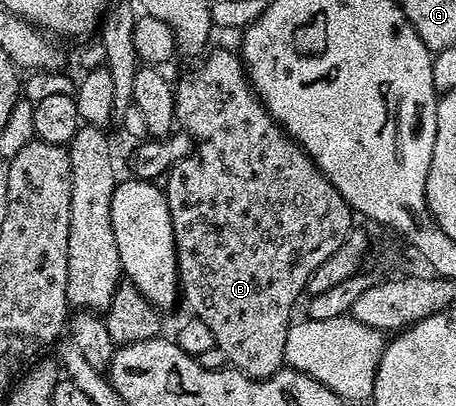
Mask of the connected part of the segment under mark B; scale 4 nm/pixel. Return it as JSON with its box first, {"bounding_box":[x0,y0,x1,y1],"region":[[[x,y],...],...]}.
{"bounding_box":[164,50,356,378],"region":[[[212,50],[201,59],[203,62],[195,70],[188,71],[179,82],[176,82],[174,91],[174,113],[177,121],[181,129],[189,133],[196,143],[193,153],[174,166],[164,182],[168,212],[172,216],[174,247],[178,261],[178,284],[181,297],[184,302],[186,298],[187,304],[190,305],[189,313],[204,320],[204,324],[208,324],[215,347],[224,352],[229,365],[249,378],[271,378],[277,370],[283,369],[286,360],[286,341],[292,325],[290,313],[293,312],[298,297],[302,293],[304,295],[307,293],[312,272],[316,272],[316,268],[320,268],[320,264],[324,264],[324,260],[328,260],[328,256],[332,256],[332,252],[336,252],[336,248],[340,248],[340,244],[344,244],[351,230],[355,229],[356,215],[344,200],[344,196],[328,180],[328,176],[324,176],[324,172],[320,172],[318,165],[306,155],[304,147],[295,142],[266,110],[262,99],[254,93],[250,75],[247,74],[241,57],[235,51],[233,54],[230,50]]]}

